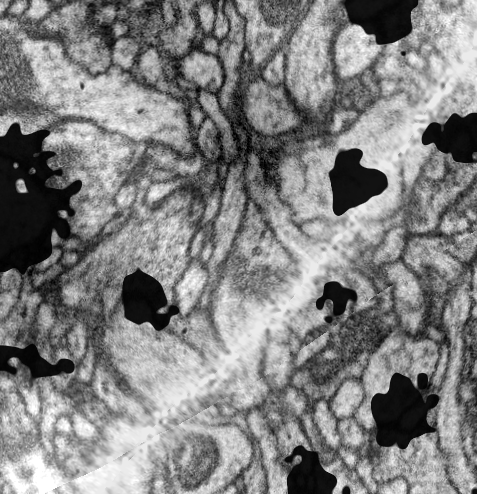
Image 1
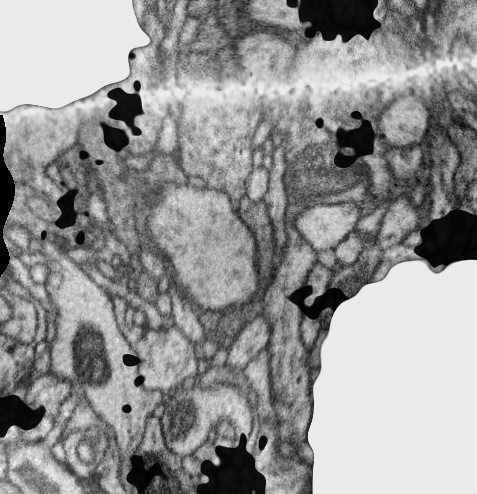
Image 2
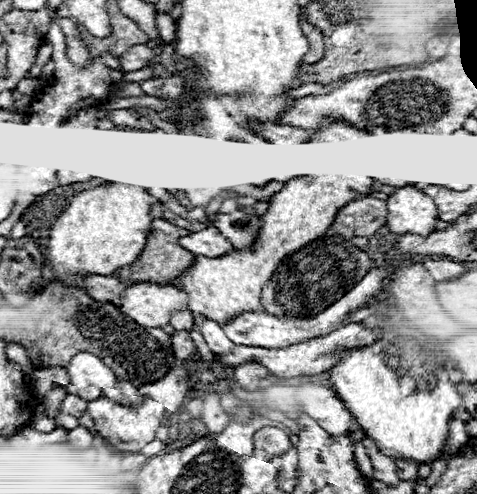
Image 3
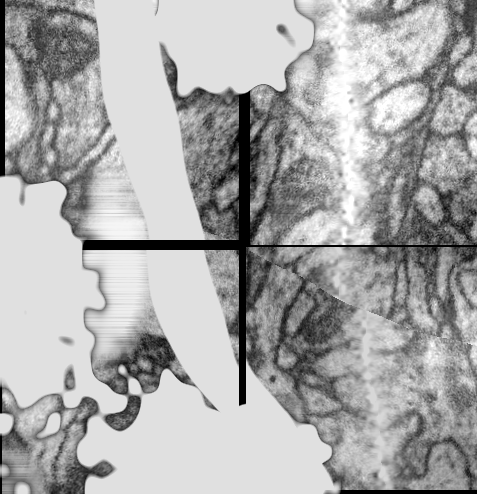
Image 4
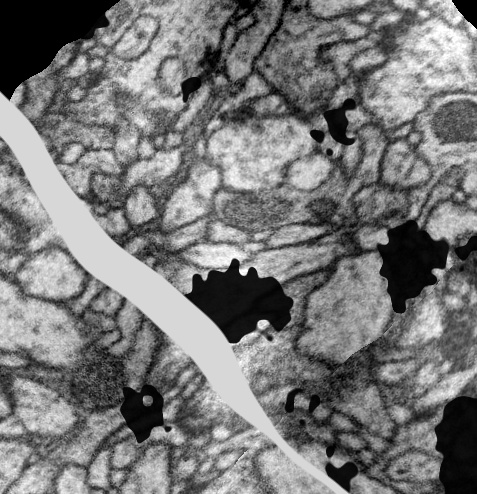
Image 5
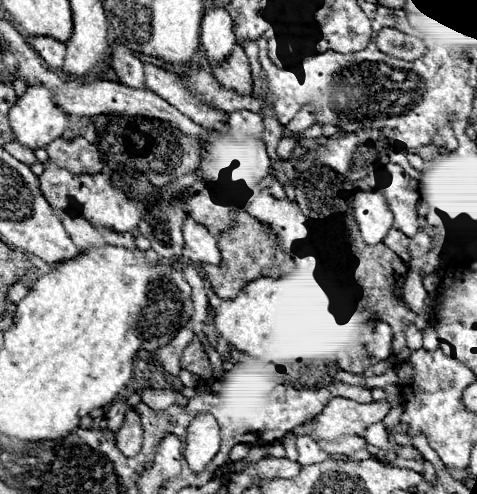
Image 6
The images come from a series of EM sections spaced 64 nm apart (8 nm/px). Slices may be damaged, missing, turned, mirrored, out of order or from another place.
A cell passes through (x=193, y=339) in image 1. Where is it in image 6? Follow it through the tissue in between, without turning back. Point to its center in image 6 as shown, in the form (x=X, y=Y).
(x=249, y=252)

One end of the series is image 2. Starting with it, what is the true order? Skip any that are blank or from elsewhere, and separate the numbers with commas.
2, 4, 1, 5, 3, 6

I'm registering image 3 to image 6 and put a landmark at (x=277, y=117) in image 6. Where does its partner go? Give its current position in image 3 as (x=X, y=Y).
(x=234, y=390)

